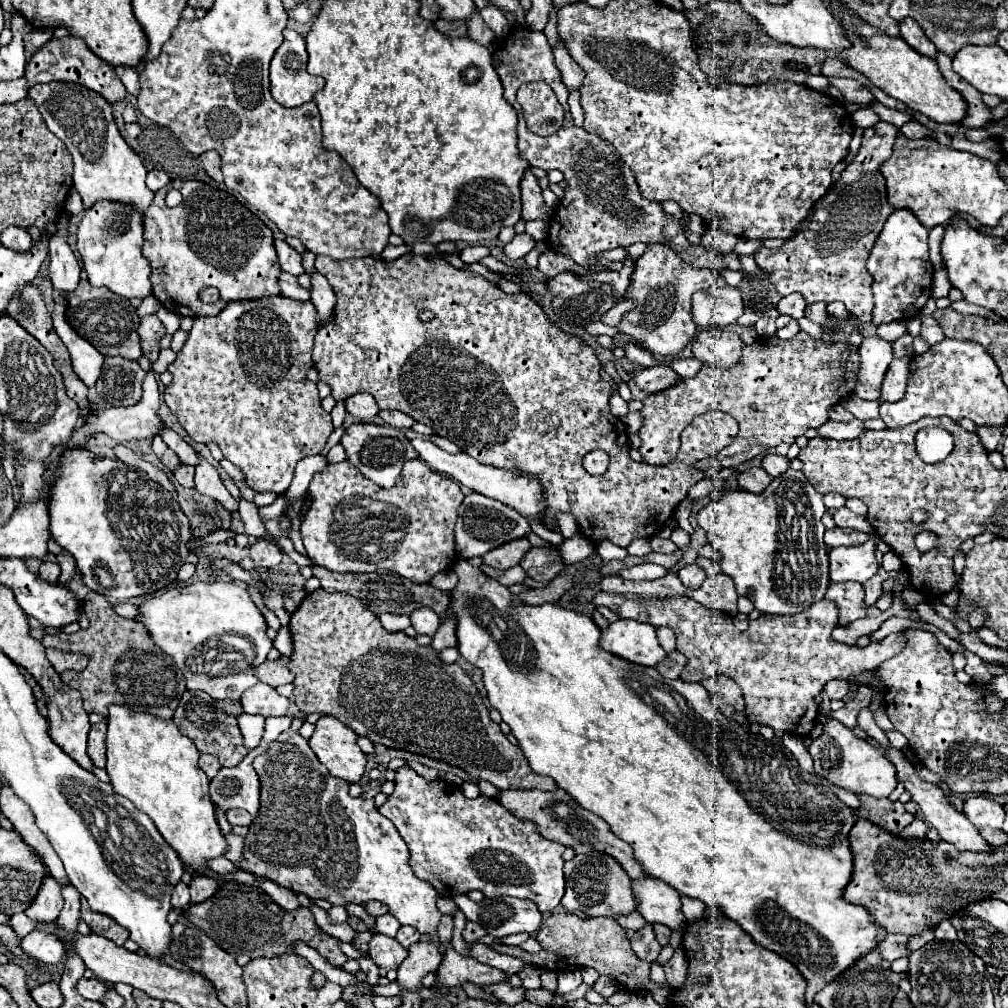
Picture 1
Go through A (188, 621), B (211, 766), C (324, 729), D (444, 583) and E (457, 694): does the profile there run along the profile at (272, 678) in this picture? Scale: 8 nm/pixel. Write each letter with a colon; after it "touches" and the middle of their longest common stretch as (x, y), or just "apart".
A: touches (254, 670)
B: apart
C: apart
D: apart
E: touches (292, 672)

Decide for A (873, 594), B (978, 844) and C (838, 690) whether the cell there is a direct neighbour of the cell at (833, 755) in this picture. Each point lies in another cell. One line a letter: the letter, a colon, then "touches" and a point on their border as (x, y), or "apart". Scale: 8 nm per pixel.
A: apart
B: touches (893, 766)
C: apart

